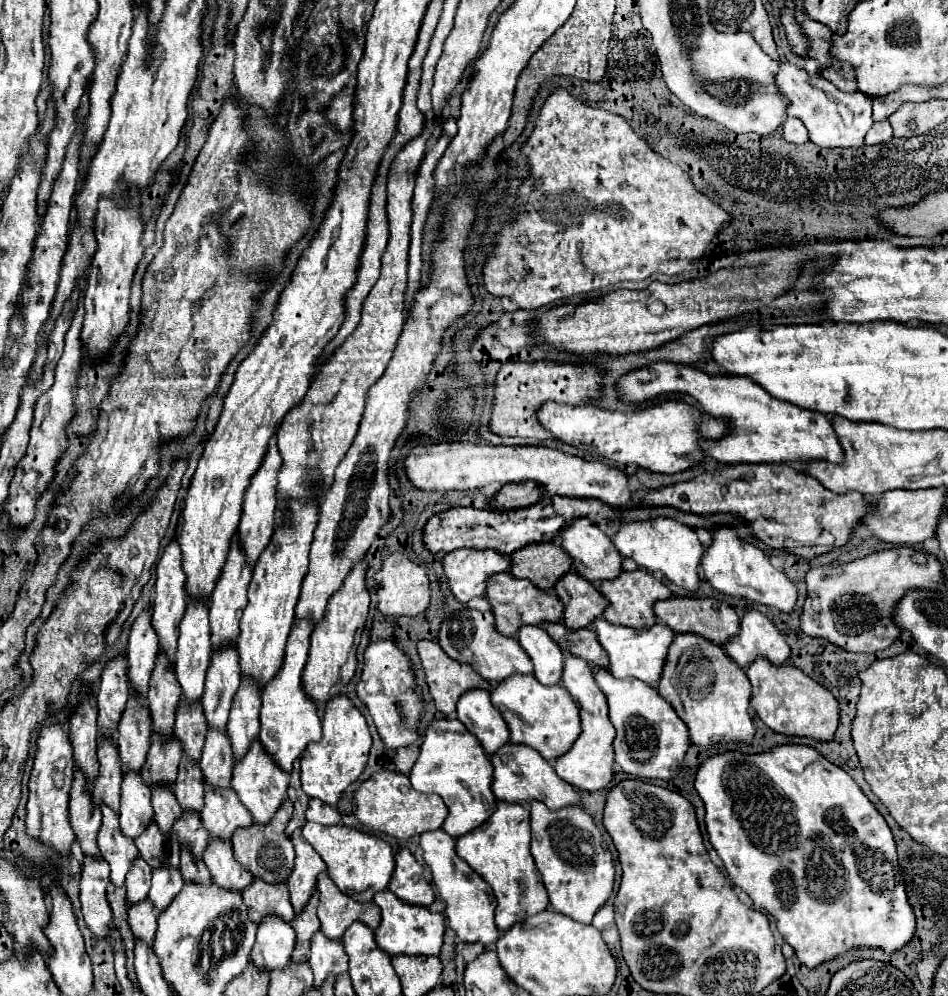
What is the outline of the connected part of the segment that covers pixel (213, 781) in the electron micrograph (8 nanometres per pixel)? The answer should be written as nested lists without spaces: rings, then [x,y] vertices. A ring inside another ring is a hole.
[[[208,730],[200,766],[206,776],[208,786],[216,786],[216,788],[230,786],[234,752],[232,752],[232,744],[230,744],[230,738],[226,732]]]

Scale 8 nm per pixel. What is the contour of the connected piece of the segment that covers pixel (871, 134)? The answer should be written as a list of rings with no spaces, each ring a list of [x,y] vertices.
[[[884,120],[884,122],[876,122],[876,124],[868,130],[868,134],[866,134],[866,138],[864,138],[864,144],[866,144],[866,146],[882,144],[882,142],[888,142],[890,138],[892,138],[892,128],[888,126],[888,120]]]

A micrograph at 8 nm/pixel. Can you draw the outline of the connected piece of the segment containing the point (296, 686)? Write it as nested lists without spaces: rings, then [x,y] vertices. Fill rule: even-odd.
[[[296,618],[292,632],[288,636],[284,664],[276,672],[276,678],[272,678],[268,684],[264,684],[262,690],[262,712],[260,712],[260,740],[268,754],[274,756],[274,760],[286,770],[292,772],[292,762],[300,758],[304,748],[310,742],[316,742],[322,738],[322,722],[318,716],[316,702],[304,692],[302,688],[302,670],[308,658],[308,646],[310,646],[310,634],[314,630],[312,620],[308,618]]]

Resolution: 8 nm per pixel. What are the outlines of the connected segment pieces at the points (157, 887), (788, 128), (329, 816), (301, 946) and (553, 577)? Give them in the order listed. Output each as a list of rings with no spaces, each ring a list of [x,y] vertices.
[[[162,866],[162,868],[152,870],[152,888],[150,888],[148,898],[154,902],[156,912],[166,910],[168,902],[172,902],[172,898],[180,892],[182,884],[184,884],[184,880],[182,880],[178,868]]]
[[[786,118],[782,130],[784,130],[784,138],[788,138],[788,142],[792,144],[808,142],[808,132],[804,130],[804,124],[796,118]]]
[[[312,798],[308,802],[306,820],[308,822],[318,822],[318,824],[324,824],[324,826],[332,826],[332,824],[340,822],[340,812],[338,812],[338,808],[330,806],[326,802],[320,802],[318,798]]]
[[[318,890],[312,892],[308,904],[300,914],[294,916],[290,926],[296,930],[296,946],[292,952],[292,960],[306,960],[310,950],[310,938],[320,928],[320,920],[316,918],[316,906],[318,906]]]
[[[554,542],[526,546],[512,554],[512,576],[528,578],[540,590],[552,590],[554,584],[572,572],[572,558]]]

